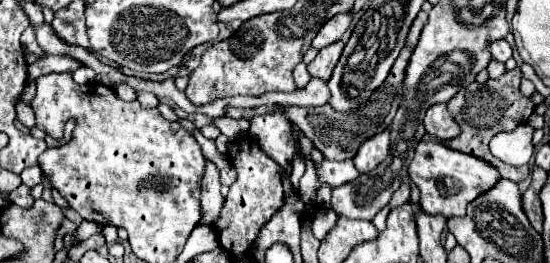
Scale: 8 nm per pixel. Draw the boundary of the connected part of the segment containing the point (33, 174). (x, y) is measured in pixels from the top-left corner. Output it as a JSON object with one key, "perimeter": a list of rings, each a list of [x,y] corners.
{"perimeter":[[[38,165],[28,167],[23,170],[23,172],[20,174],[20,177],[23,184],[33,188],[35,185],[42,183],[41,168]]]}

